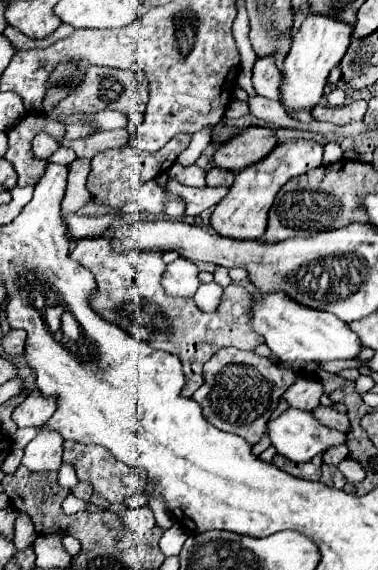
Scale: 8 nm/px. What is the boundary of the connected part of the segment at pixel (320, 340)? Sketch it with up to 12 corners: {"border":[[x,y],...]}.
{"border":[[254,289],[254,329],[280,361],[358,359],[332,313]]}

